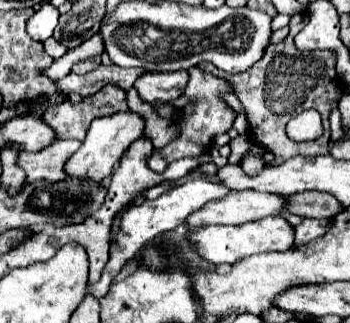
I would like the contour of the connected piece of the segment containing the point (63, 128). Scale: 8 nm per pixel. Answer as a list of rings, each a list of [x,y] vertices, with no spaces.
[[[105,85],[101,91],[97,91],[95,95],[89,95],[89,97],[83,97],[79,103],[71,103],[69,99],[65,103],[61,103],[59,107],[51,107],[43,113],[43,121],[47,121],[55,133],[57,133],[57,139],[79,139],[83,141],[85,139],[85,133],[89,129],[89,123],[95,119],[95,117],[103,117],[103,115],[113,115],[117,111],[129,111],[127,107],[127,99],[125,99],[125,91],[119,89],[117,85]]]

